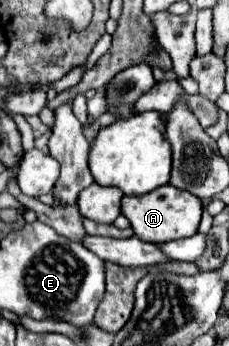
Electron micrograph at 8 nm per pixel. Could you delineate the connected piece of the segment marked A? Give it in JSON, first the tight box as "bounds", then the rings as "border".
{"bounds":[122,185,202,243],"border":[[[162,185],[142,197],[124,197],[122,215],[130,221],[134,233],[142,237],[142,241],[168,243],[174,239],[190,237],[198,231],[198,223],[202,215],[202,201],[188,191],[180,191],[172,185]]]}

